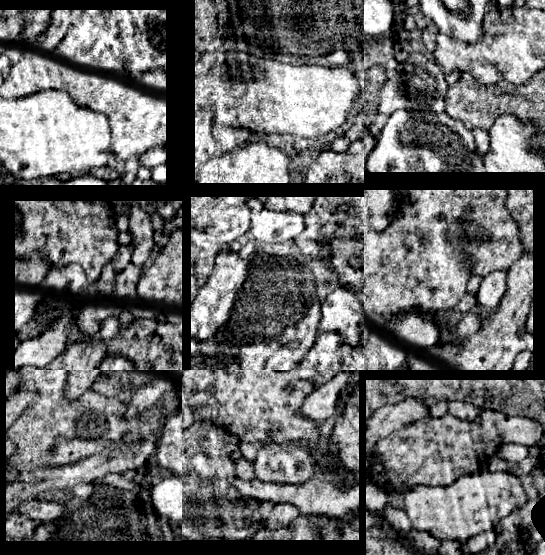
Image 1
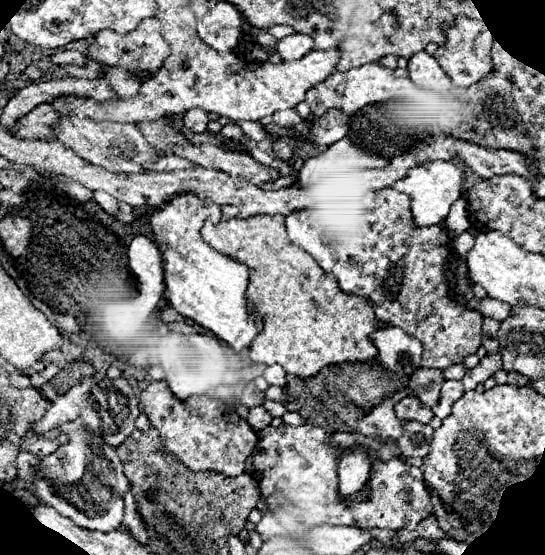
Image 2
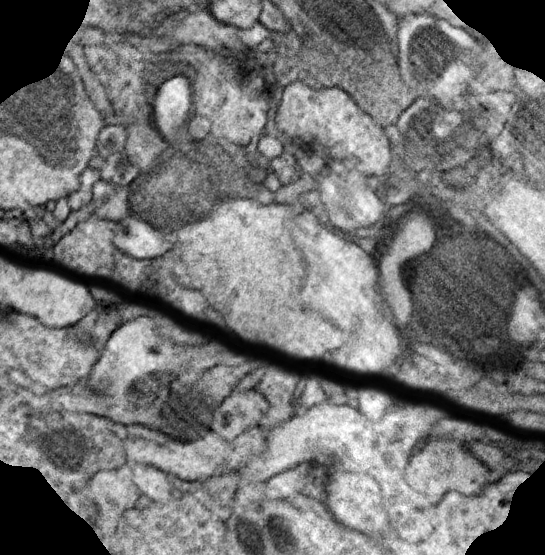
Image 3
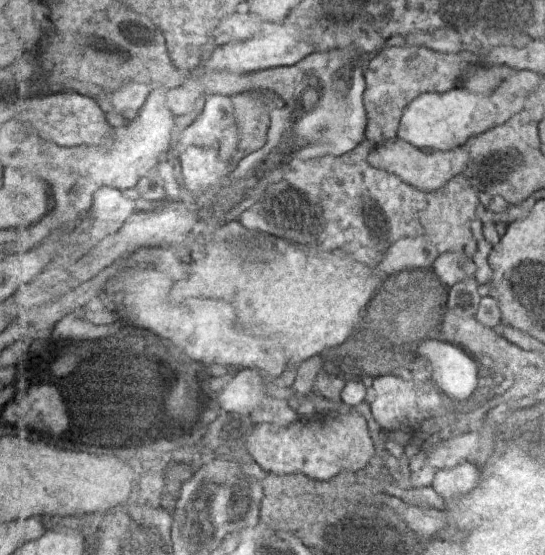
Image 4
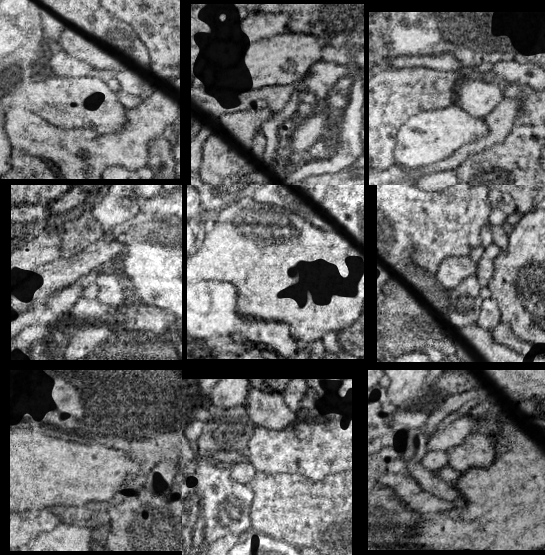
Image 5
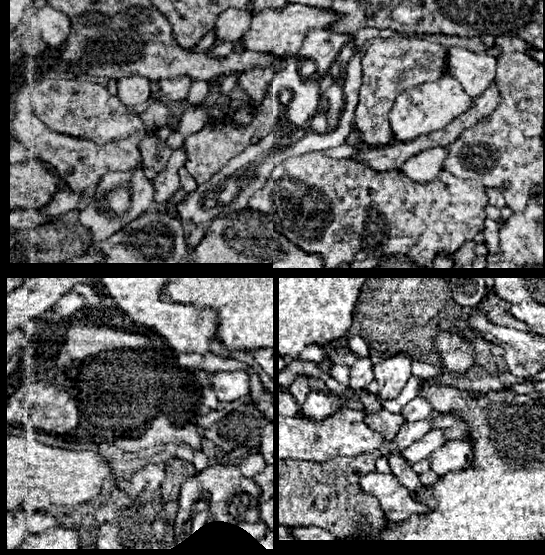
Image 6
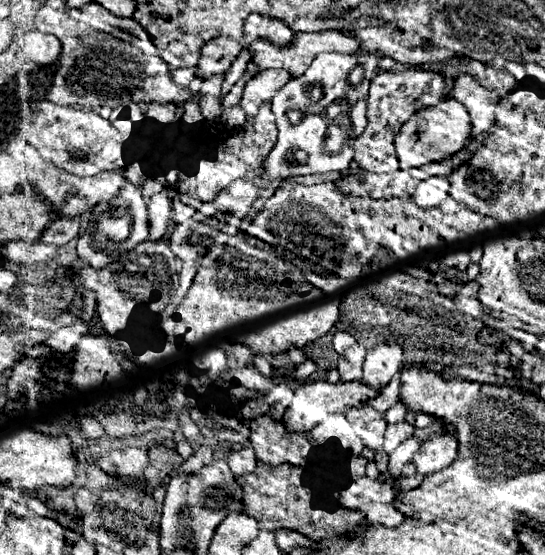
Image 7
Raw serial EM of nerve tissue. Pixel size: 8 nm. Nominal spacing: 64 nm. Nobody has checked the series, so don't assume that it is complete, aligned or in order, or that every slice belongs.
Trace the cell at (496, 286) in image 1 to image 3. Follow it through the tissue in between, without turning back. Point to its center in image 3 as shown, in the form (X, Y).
(289, 484)

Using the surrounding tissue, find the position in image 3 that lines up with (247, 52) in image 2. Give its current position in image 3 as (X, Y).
(326, 473)

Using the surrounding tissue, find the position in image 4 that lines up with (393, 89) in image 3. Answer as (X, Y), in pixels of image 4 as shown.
(284, 509)

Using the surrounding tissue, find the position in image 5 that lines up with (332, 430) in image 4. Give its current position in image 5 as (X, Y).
(329, 428)

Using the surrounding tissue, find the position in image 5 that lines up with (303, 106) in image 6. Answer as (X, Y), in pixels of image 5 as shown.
(302, 134)

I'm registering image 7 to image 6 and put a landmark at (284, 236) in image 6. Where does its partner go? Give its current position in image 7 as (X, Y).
(292, 260)

